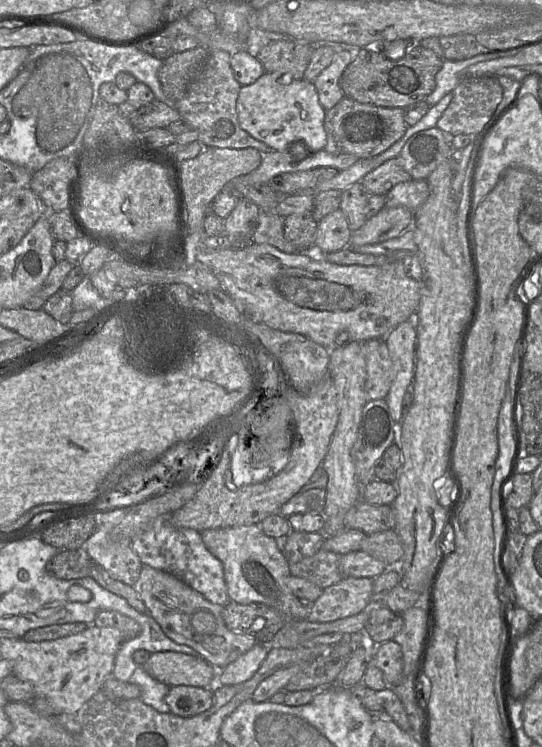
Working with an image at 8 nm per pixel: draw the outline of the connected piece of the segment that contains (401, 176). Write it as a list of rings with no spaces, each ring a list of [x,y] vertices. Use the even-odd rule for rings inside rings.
[[[401,157],[387,160],[367,173],[361,180],[368,196],[386,195],[396,184],[413,179],[403,166]]]

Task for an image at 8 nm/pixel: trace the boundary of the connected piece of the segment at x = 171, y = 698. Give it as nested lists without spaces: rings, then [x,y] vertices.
[[[172,686],[165,696],[170,713],[192,717],[209,710],[214,702],[214,692],[207,687]]]

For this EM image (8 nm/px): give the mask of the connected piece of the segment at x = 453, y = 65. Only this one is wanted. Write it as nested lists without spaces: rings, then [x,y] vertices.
[[[490,51],[489,53],[478,54],[463,60],[444,59],[442,67],[435,77],[435,89],[424,101],[430,106],[435,105],[441,98],[457,87],[464,78],[464,70],[467,67],[481,61],[494,59],[504,55],[505,51]]]

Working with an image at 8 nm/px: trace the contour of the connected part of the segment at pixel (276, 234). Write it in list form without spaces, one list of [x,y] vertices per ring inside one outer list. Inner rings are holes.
[[[261,211],[257,226],[250,237],[256,244],[269,244],[285,253],[298,252],[285,238],[283,218],[275,212]]]

